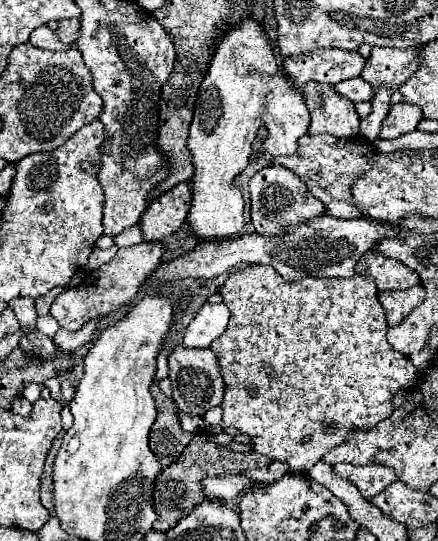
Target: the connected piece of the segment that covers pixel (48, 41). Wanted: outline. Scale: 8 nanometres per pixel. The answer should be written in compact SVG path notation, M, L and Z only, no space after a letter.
M40 26L36 28L36 32L32 32L30 36L30 44L34 44L36 48L44 48L44 50L69 50L71 45L62 44L56 32L50 30L48 26Z

